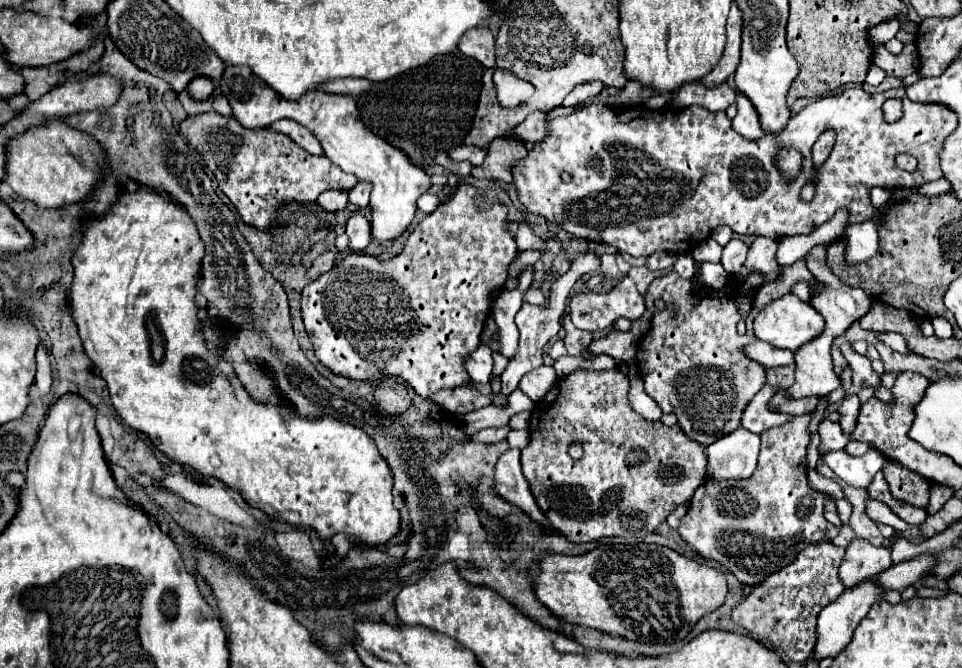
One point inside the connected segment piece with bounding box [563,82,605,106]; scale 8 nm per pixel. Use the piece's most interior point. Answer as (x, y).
(583, 92)

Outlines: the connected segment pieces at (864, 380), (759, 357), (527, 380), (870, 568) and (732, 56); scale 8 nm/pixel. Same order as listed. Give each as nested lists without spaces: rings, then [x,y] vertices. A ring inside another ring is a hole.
[[[845,342],[841,346],[841,354],[845,356],[845,360],[851,366],[851,380],[853,380],[855,386],[875,386],[879,382],[877,372],[871,368],[871,360],[861,356],[861,354],[857,354],[853,350],[851,342]]]
[[[755,342],[745,348],[747,356],[751,356],[757,362],[763,362],[765,368],[775,368],[775,366],[789,366],[795,362],[795,354],[789,350],[777,350],[775,346],[769,346],[765,342]]]
[[[539,366],[539,368],[527,372],[527,374],[521,378],[519,388],[521,388],[533,402],[539,402],[539,400],[549,392],[549,388],[553,386],[553,382],[557,382],[555,368],[553,368],[553,366]]]
[[[853,538],[847,546],[845,558],[839,568],[839,576],[845,584],[845,588],[853,588],[865,578],[873,578],[885,568],[889,568],[891,562],[891,546],[873,546],[865,538]]]
[[[731,4],[731,12],[729,12],[729,20],[727,20],[725,52],[723,52],[719,64],[715,66],[715,70],[709,76],[705,76],[701,82],[709,88],[725,84],[739,66],[739,54],[741,54],[739,50],[741,50],[741,10],[737,8],[737,4]]]

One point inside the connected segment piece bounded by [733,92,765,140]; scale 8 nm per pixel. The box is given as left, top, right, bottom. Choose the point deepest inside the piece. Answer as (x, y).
(746, 122)

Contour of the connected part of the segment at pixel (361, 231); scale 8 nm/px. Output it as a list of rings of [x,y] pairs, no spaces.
[[[353,212],[349,218],[347,226],[347,236],[349,236],[349,248],[355,252],[365,250],[365,246],[371,242],[371,230],[369,230],[369,218],[363,212]]]

